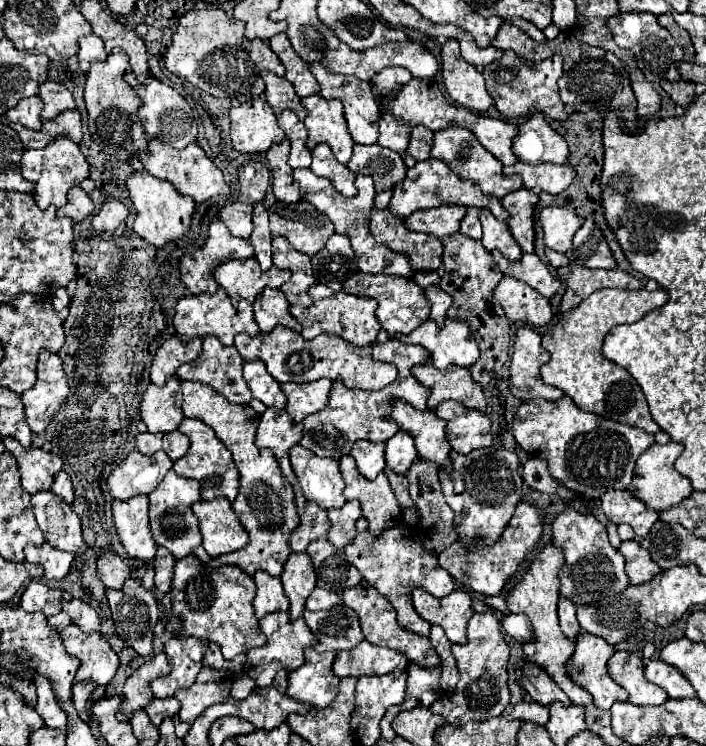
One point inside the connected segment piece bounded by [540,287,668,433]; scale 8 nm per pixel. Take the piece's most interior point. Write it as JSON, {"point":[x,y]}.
{"point":[577,366]}

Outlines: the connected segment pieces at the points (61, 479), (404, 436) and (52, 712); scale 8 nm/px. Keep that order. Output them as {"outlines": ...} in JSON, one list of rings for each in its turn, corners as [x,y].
{"outlines":[[[[60,471],[54,479],[54,485],[52,485],[52,491],[56,491],[56,495],[60,495],[66,503],[72,503],[74,501],[74,489],[72,489],[72,481],[70,481],[70,475],[66,471]]],[[[398,431],[392,439],[386,441],[386,465],[394,473],[404,475],[416,459],[418,459],[416,447],[408,433]]],[[[36,675],[34,683],[36,683],[36,689],[38,689],[38,701],[36,701],[34,709],[44,719],[44,725],[52,727],[52,729],[64,729],[68,717],[64,715],[62,707],[56,701],[56,695],[52,691],[50,679],[44,677],[44,675]]]]}

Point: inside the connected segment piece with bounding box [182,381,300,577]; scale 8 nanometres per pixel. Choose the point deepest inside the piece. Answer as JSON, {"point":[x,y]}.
{"point":[265,505]}

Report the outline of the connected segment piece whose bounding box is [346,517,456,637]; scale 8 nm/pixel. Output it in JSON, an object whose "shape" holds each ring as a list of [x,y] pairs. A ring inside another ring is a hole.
{"shape":[[[362,517],[356,523],[356,539],[346,547],[346,555],[348,561],[364,575],[364,579],[376,587],[382,595],[386,595],[390,599],[390,603],[394,605],[396,613],[398,613],[398,623],[400,627],[418,633],[418,635],[430,635],[430,623],[424,621],[414,605],[412,605],[412,591],[416,587],[422,587],[424,591],[428,591],[430,595],[436,597],[446,597],[450,595],[456,587],[454,587],[454,579],[450,577],[450,573],[446,569],[442,569],[438,565],[436,555],[428,553],[418,537],[418,533],[410,527],[394,527],[384,531],[384,535],[374,537],[368,531],[368,521]]]}

